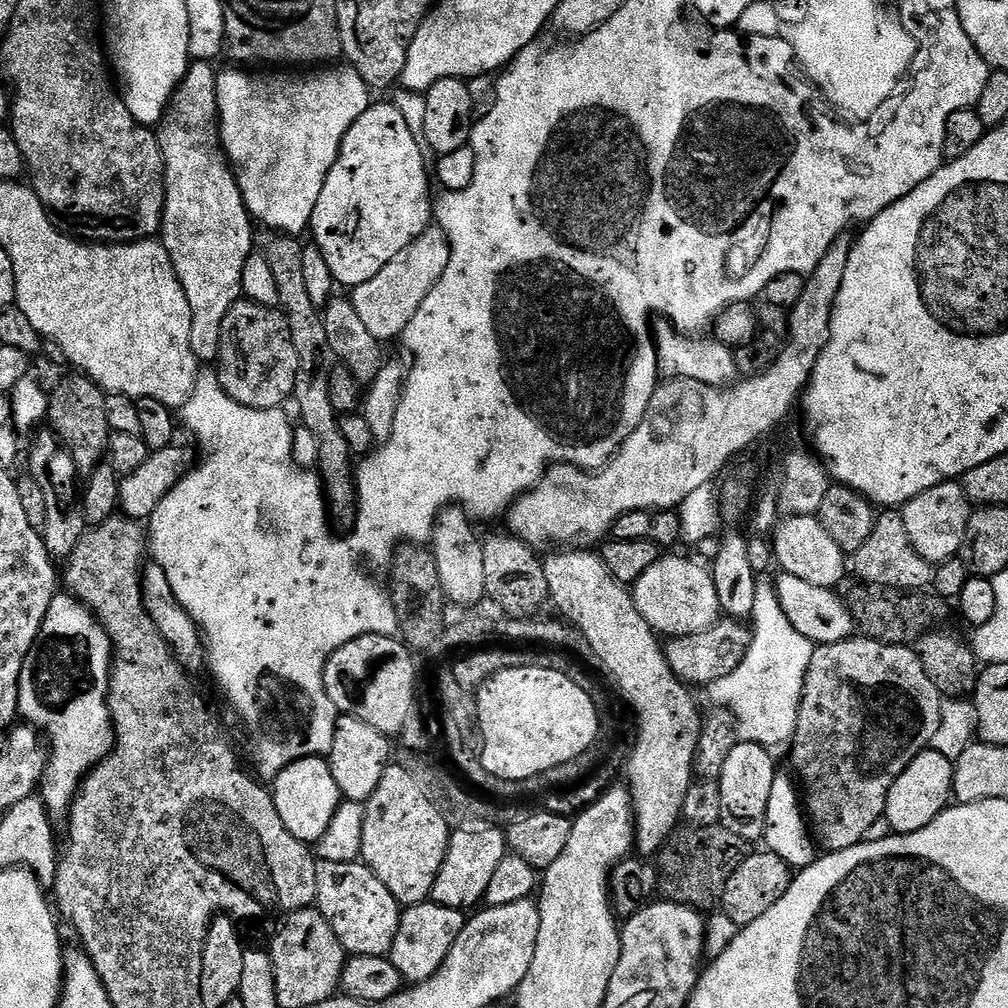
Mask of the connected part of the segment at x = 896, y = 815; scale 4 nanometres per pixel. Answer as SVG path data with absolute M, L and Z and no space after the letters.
M931 750L920 752L918 758L914 758L914 762L910 762L910 766L902 770L902 774L898 774L898 782L890 786L884 811L884 820L892 827L889 829L893 833L905 836L930 826L930 822L934 822L934 818L938 818L938 814L942 814L953 799L953 771L953 761L947 760L942 754Z

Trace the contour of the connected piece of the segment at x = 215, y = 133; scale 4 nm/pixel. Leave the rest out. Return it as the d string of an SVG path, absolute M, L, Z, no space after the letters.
M208 62L189 63L156 132L156 140L164 159L162 243L174 266L174 274L186 294L186 302L190 302L190 346L200 362L215 361L220 355L222 318L226 318L226 314L230 314L230 306L234 306L244 296L242 270L246 270L246 262L254 252L254 221L248 214L248 207L244 205L240 183L236 180L236 173L220 138L217 69L212 67Z

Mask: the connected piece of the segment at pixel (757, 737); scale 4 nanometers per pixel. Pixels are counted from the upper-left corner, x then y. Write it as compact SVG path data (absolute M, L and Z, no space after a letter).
M771 583L756 585L750 627L752 642L738 670L707 685L706 692L714 703L720 704L716 706L730 713L736 735L743 743L762 744L772 750L775 744L787 745L796 733L798 710L814 645L790 626L790 618L782 614L782 606L776 600Z

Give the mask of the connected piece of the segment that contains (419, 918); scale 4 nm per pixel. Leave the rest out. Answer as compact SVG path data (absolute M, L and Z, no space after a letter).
M431 902L407 905L400 913L398 934L390 953L392 965L400 971L401 977L412 984L421 984L432 977L442 966L446 954L450 954L450 946L454 946L458 934L462 934L465 919L465 913L458 908Z

